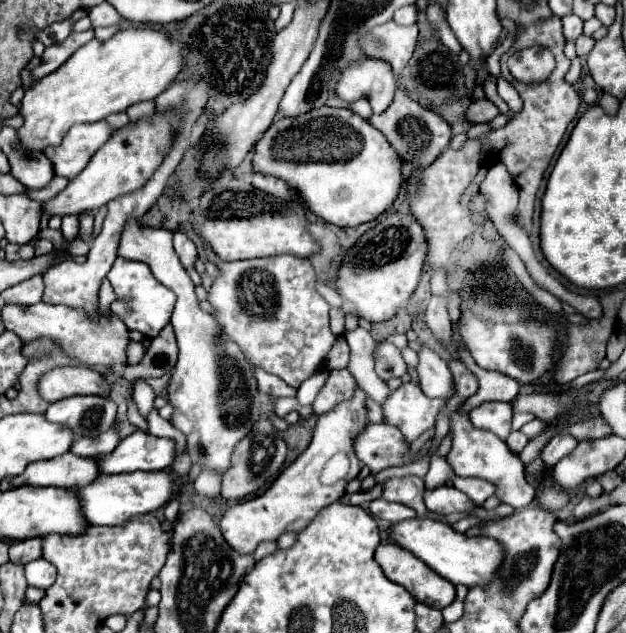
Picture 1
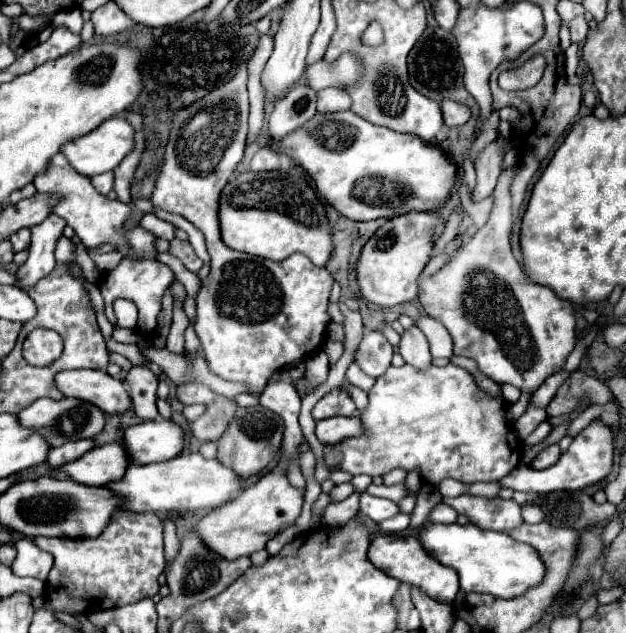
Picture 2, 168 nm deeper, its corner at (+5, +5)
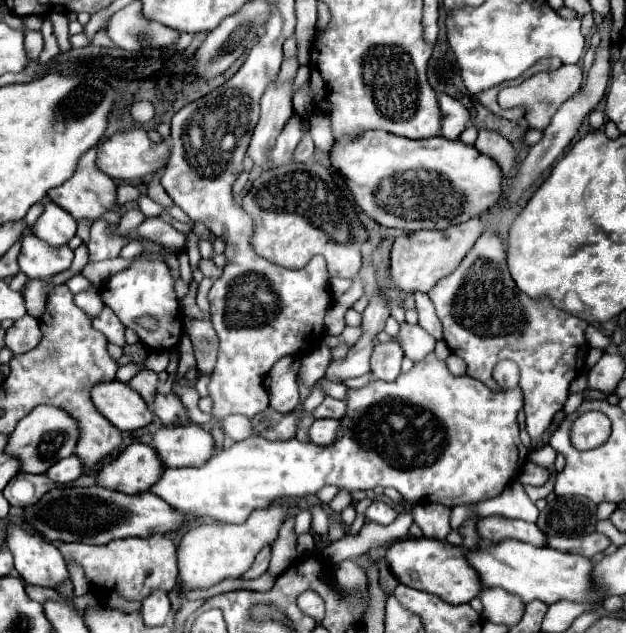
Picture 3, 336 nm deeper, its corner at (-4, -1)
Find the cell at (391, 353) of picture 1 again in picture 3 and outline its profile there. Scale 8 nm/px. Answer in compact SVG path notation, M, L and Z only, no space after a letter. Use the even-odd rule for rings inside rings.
M386 341L386 343L376 343L372 351L372 373L376 379L382 381L394 381L400 375L400 363L402 363L402 347L398 341Z

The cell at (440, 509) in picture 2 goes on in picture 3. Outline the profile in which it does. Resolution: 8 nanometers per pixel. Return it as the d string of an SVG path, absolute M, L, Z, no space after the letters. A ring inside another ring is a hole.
M416 505L412 511L414 523L422 529L424 537L432 539L446 539L450 529L450 509L444 505Z

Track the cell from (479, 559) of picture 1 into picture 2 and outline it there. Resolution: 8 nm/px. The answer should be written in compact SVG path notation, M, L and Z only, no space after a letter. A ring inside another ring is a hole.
M425 523L419 531L419 541L425 551L445 567L451 567L459 575L461 589L465 593L491 593L495 597L517 597L529 587L541 583L545 575L545 565L541 563L535 549L525 543L513 541L501 531L479 529L473 523L467 525L441 525Z

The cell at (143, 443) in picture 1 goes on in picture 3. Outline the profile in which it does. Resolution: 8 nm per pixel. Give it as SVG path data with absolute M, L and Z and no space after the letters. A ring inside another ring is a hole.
M200 425L162 427L154 435L154 449L166 467L200 467L214 453L214 439Z

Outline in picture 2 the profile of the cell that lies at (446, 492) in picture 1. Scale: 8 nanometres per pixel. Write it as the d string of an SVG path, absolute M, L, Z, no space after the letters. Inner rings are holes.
M459 495L455 499L443 497L443 503L453 507L459 515L465 515L481 529L493 531L507 531L519 527L521 507L515 501L505 499L489 499L489 497L475 497L475 495Z

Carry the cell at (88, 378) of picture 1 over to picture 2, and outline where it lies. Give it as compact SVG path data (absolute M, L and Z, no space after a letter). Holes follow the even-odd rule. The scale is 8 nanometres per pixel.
M95 369L61 371L55 375L55 385L65 397L85 399L107 415L125 413L131 407L131 399L125 391L123 381Z

